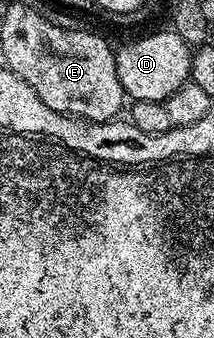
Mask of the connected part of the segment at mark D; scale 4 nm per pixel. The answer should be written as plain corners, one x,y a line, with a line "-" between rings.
171,29
157,31
154,35
145,35
142,39
133,39
120,48
116,48
117,72
126,96
130,100
155,101
164,103
175,89
190,82
189,70
193,60
191,48

